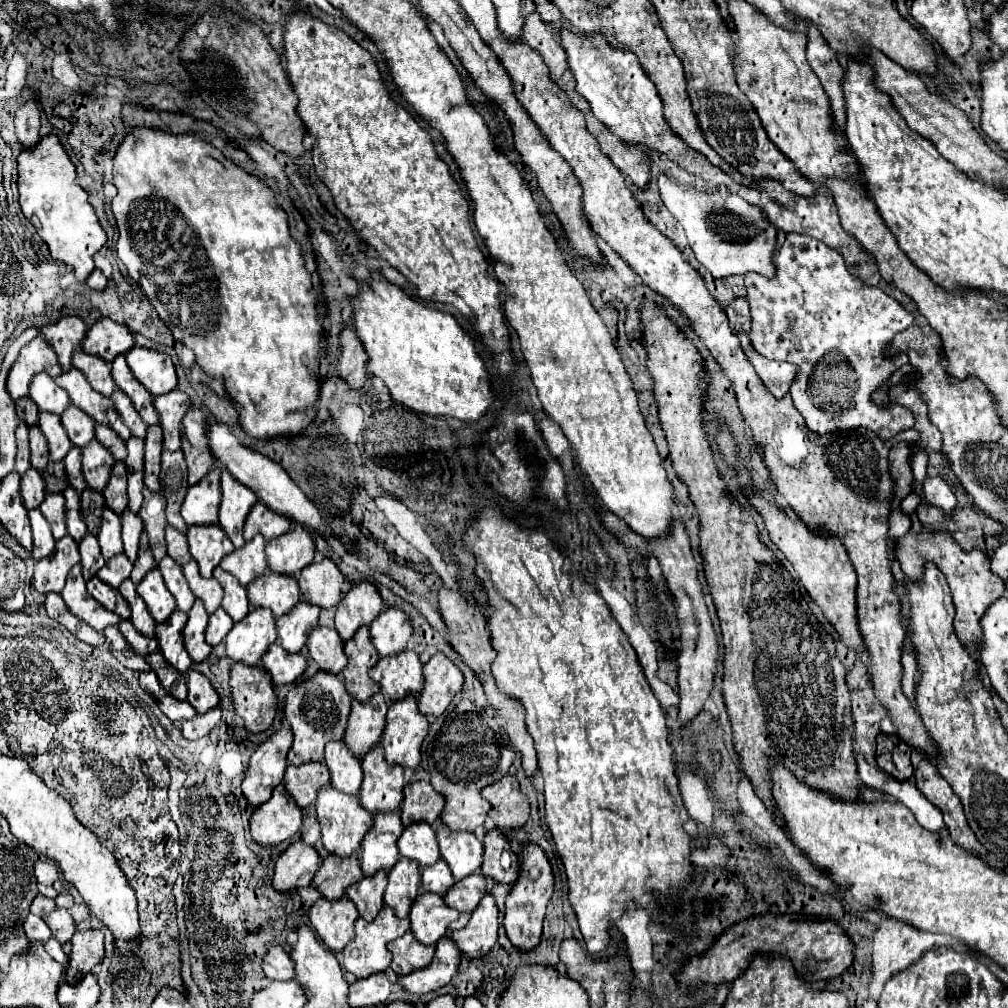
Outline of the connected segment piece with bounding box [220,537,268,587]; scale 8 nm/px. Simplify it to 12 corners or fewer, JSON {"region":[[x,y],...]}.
{"region":[[264,537],[220,561],[244,587],[268,571]]}

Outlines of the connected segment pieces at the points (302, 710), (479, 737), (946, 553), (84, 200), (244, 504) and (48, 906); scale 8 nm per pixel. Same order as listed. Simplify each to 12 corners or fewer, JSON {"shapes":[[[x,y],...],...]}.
{"shapes":[[[326,671],[298,683],[284,717],[292,765],[324,759],[350,713],[344,681]],[[468,699],[428,745],[432,787],[452,831],[484,825],[482,787],[516,753]],[[908,531],[894,557],[918,583],[926,563],[946,575],[956,635],[982,649],[980,619],[1004,581],[978,549],[948,533]],[[56,135],[18,155],[24,215],[86,281],[106,233]],[[222,469],[220,527],[244,545],[242,525],[258,497]],[[36,895],[30,911],[44,917],[56,909],[54,899]]]}

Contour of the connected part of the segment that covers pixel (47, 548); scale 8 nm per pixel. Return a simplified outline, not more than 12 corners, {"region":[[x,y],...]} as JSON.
{"region":[[40,509],[28,513],[32,523],[32,557],[54,551],[54,537]]}

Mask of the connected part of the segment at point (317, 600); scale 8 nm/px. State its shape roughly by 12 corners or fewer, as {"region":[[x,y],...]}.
{"region":[[328,557],[300,571],[302,597],[318,607],[342,599],[346,577]]}

